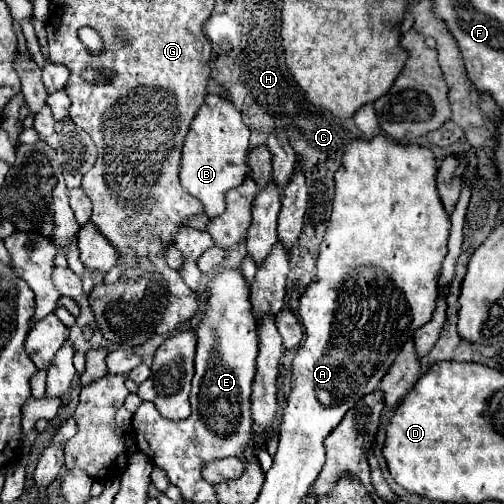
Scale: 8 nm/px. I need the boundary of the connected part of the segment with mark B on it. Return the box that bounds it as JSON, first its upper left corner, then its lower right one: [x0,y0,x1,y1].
[179,94,249,218]

